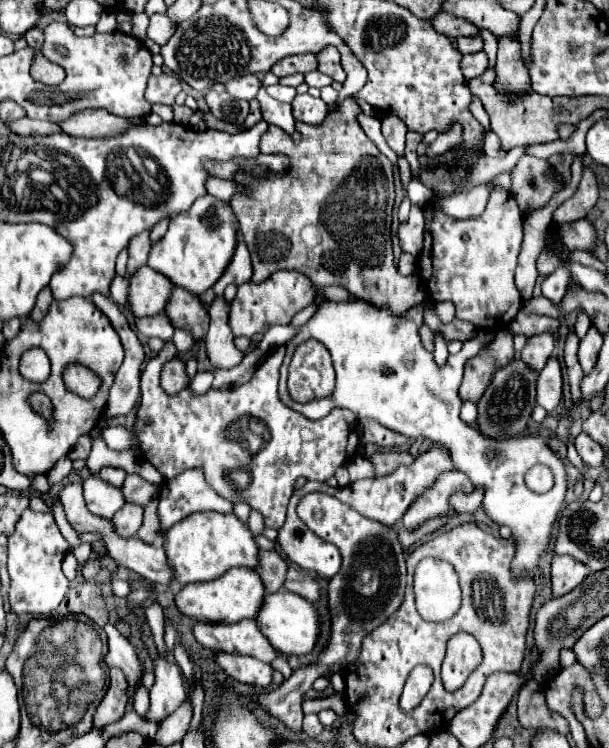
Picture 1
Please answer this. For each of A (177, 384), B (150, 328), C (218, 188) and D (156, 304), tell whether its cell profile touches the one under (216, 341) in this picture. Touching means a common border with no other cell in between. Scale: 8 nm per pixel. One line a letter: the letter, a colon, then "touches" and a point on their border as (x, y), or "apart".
A: apart
B: apart
C: apart
D: apart

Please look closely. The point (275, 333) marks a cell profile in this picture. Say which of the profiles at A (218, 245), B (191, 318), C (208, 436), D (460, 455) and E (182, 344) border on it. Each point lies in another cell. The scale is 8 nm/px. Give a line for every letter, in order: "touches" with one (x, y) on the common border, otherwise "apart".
A: apart
B: apart
C: touches (274, 348)
D: touches (292, 337)
E: apart

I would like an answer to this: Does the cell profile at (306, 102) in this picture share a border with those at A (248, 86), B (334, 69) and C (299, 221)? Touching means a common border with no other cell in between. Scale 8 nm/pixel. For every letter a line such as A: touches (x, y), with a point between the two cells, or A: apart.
A: apart
B: apart
C: touches (313, 124)

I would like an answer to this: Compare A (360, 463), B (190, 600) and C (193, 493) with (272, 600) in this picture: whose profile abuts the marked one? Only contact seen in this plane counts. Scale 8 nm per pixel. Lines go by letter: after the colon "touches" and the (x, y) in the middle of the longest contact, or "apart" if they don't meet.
A: apart
B: touches (261, 606)
C: apart

